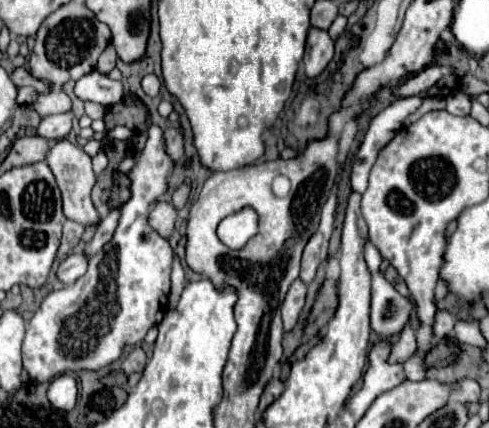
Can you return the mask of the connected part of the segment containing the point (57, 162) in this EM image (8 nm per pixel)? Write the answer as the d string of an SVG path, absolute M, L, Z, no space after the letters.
M58 140L54 144L54 148L50 150L46 162L48 162L52 174L56 176L58 188L62 192L62 210L64 210L64 216L68 220L74 220L74 222L84 224L84 226L96 226L100 222L100 214L98 214L98 210L94 208L94 204L90 200L90 190L92 190L94 180L96 180L90 156L82 148L78 148L76 144L72 144L68 140Z

